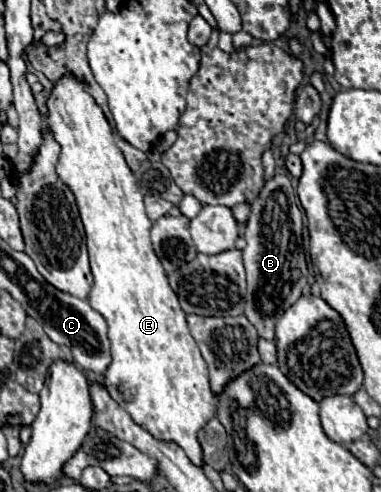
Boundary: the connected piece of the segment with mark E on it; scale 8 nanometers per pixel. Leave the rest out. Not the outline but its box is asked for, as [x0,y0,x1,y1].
[46,74,216,466]

